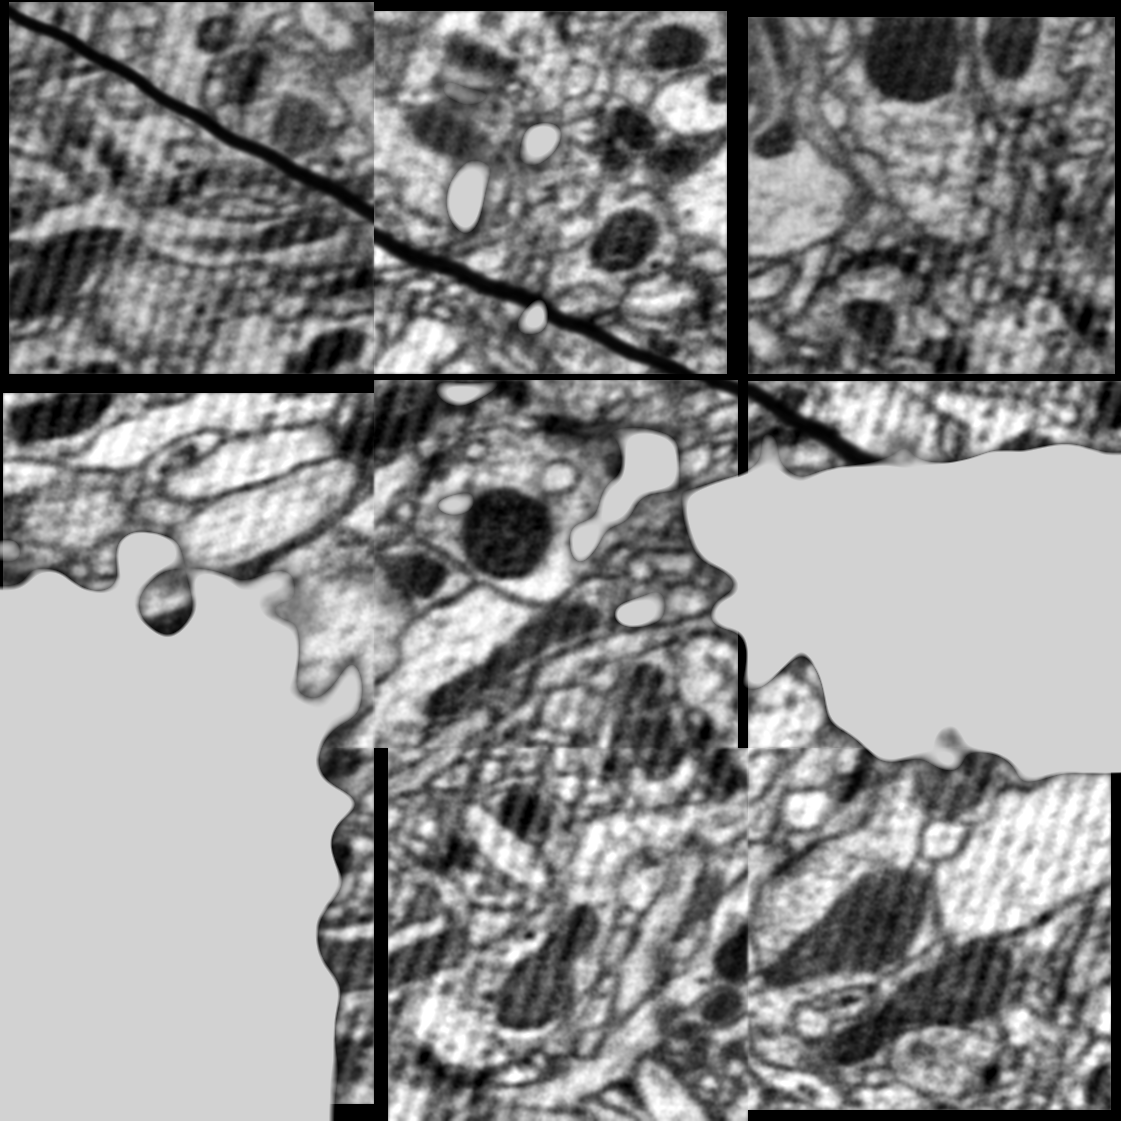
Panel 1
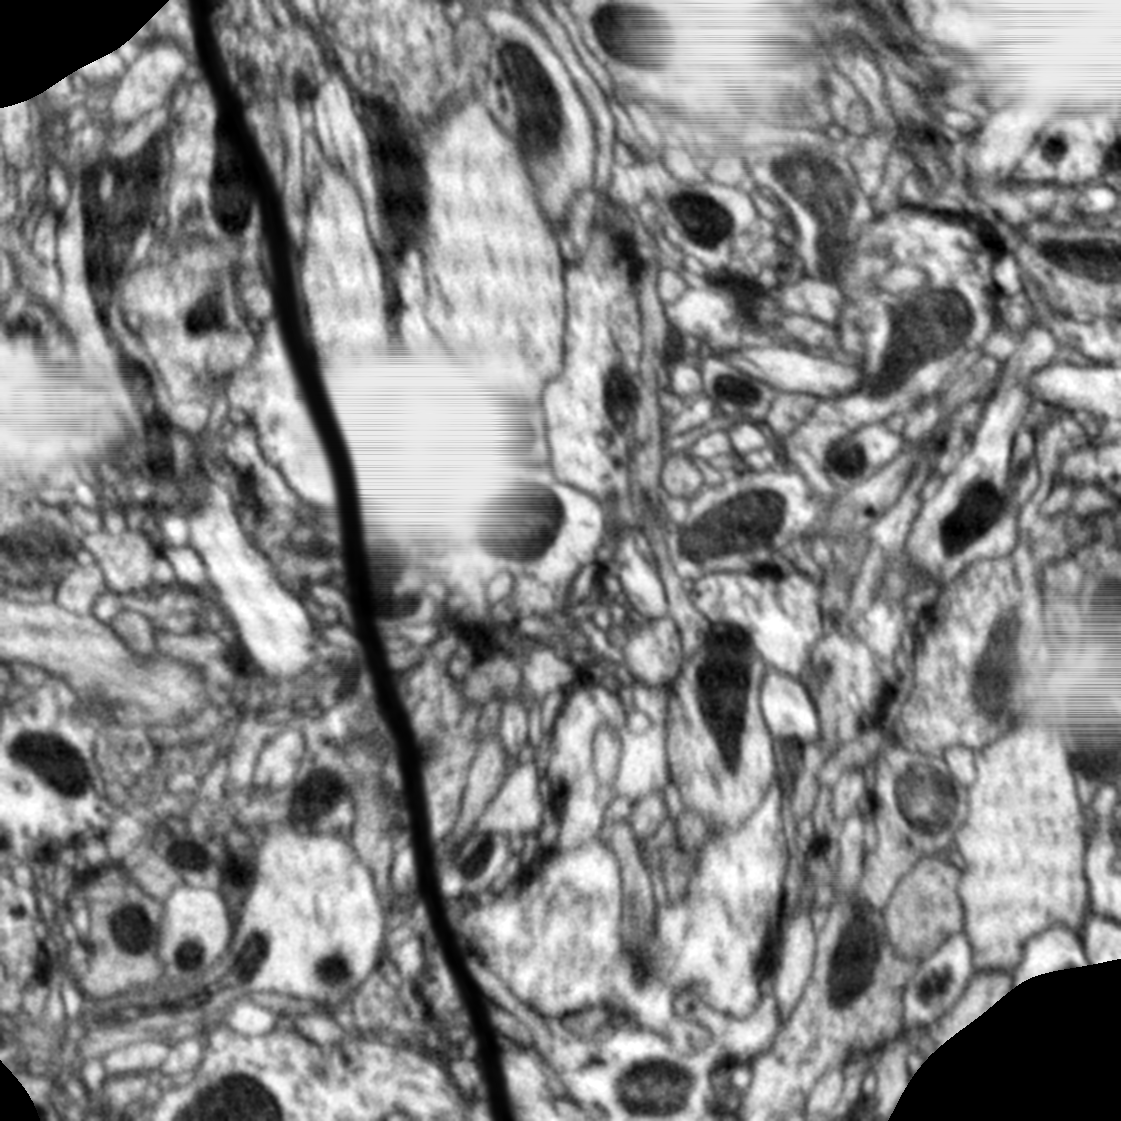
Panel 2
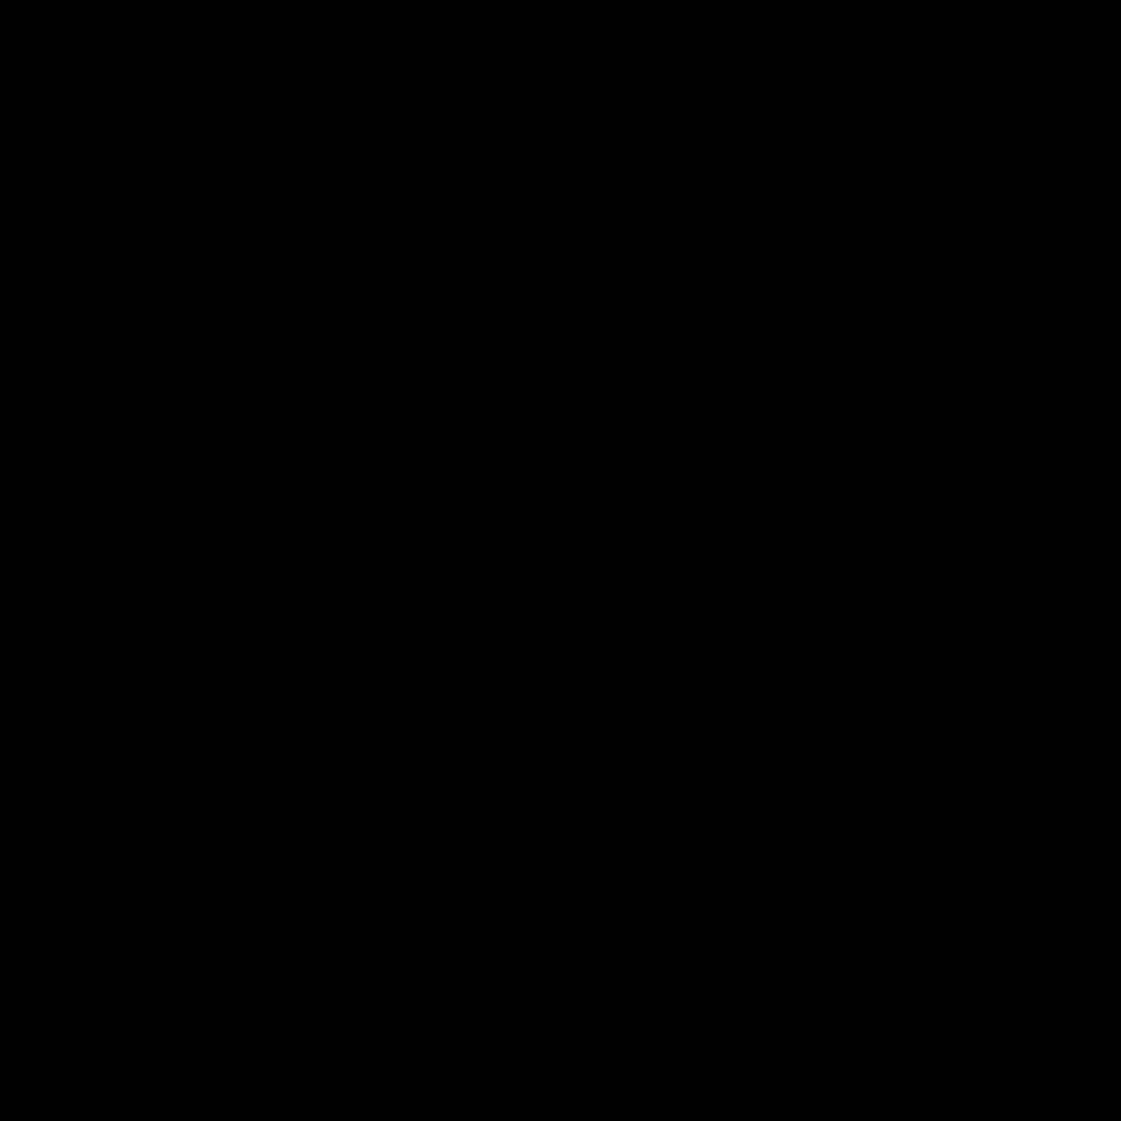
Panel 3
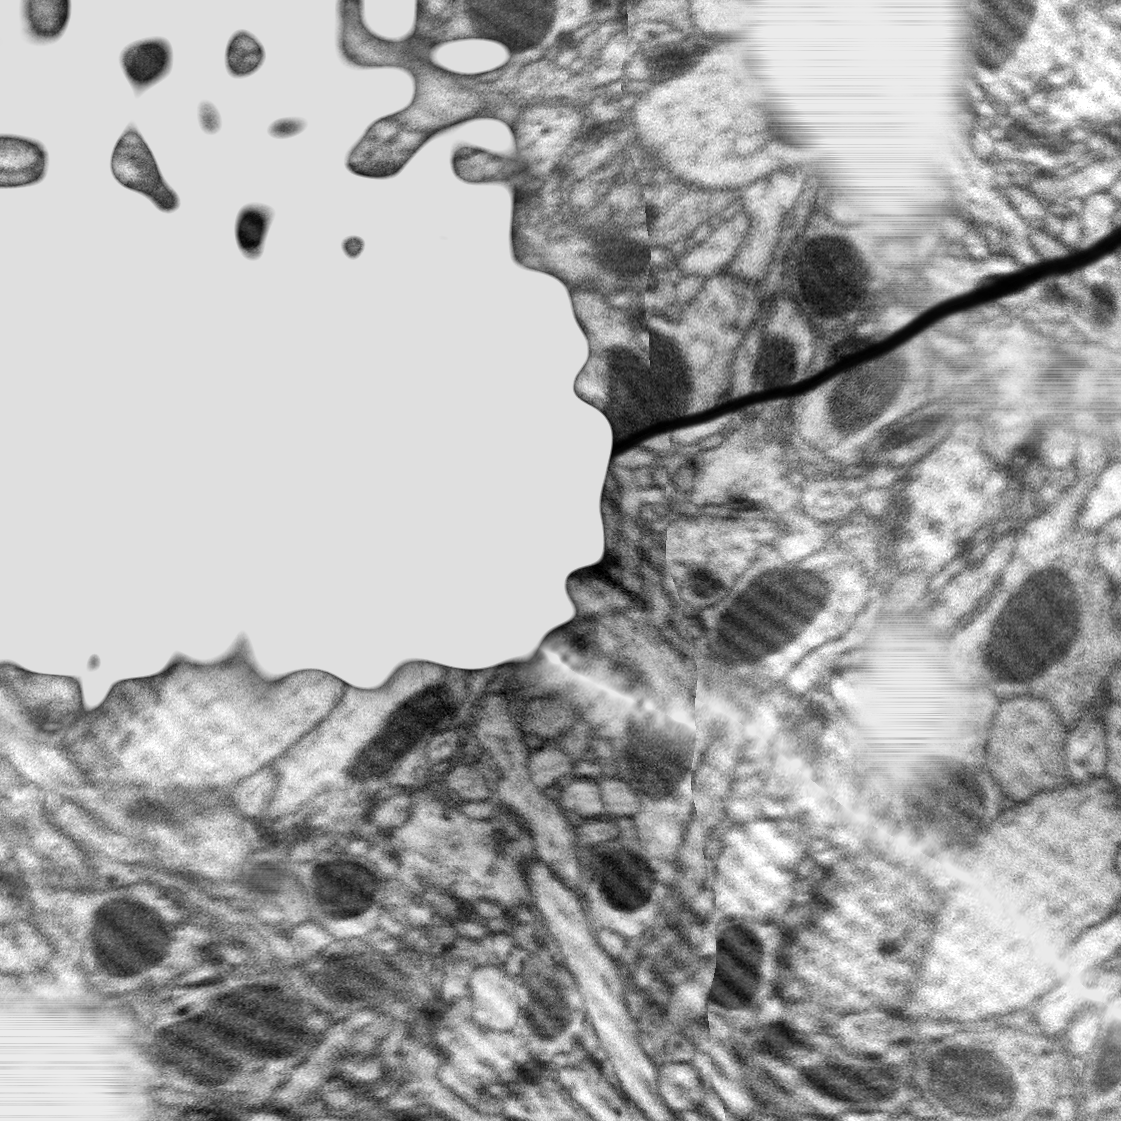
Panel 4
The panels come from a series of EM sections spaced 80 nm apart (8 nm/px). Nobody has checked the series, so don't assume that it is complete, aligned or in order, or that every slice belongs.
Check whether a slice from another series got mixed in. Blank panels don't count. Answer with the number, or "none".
none

